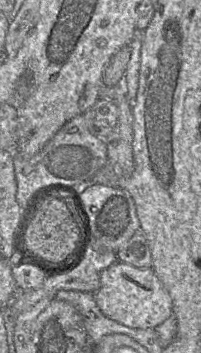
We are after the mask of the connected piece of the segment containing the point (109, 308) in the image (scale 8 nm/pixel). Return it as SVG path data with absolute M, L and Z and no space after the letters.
M119 260L102 271L100 286L94 295L99 309L106 317L134 329L155 328L173 314L172 299L153 269L137 268Z

